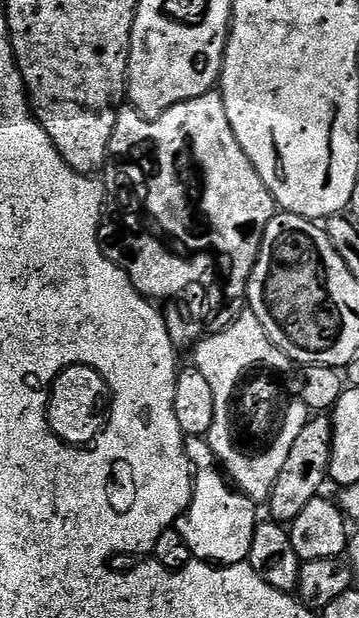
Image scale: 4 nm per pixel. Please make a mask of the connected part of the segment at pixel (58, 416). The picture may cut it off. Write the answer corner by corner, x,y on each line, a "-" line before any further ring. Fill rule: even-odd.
82,359
54,371
43,393
43,409
49,417
49,423
44,428
60,447
73,451
97,450
107,423
115,415
107,411
107,383
107,378
99,373
94,364
86,365

